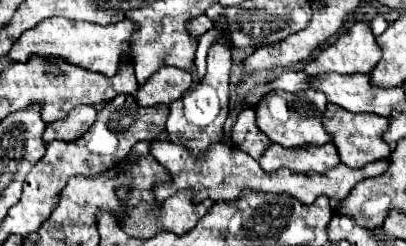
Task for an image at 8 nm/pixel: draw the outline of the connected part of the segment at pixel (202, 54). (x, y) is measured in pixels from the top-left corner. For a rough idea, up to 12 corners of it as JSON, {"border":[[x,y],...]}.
{"border":[[207,31],[199,39],[195,66],[198,81],[206,74],[207,51],[213,45],[213,33]]}

